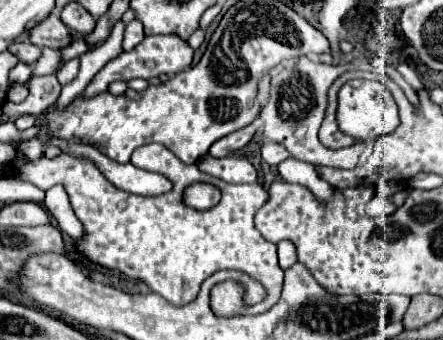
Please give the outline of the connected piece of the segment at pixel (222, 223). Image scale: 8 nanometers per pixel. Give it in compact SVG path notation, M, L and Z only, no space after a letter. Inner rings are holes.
M142 146L134 150L132 164L164 174L174 182L174 188L156 198L128 194L110 184L92 162L68 154L60 154L52 160L46 156L36 162L22 160L20 178L36 186L64 184L72 210L86 230L86 238L78 242L80 254L92 262L118 268L126 276L146 282L152 292L160 294L174 306L192 302L200 284L210 274L218 270L240 270L260 282L266 290L264 300L256 304L256 314L270 310L280 298L284 272L278 266L276 244L264 240L254 228L254 214L268 200L268 192L260 184L234 186L212 178L196 166L180 162L168 148L162 146ZM196 182L220 184L220 204L210 210L194 210L186 206L182 200L184 190Z

